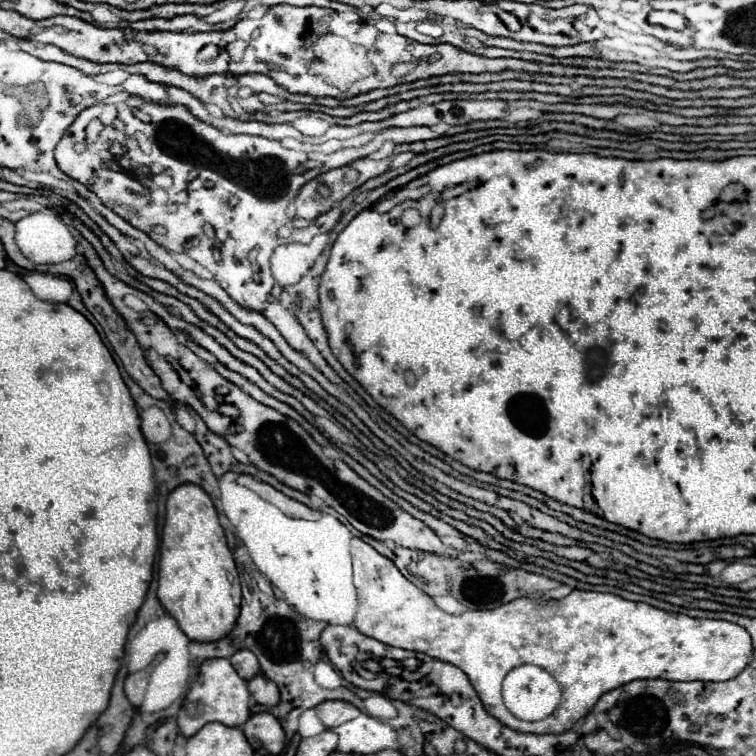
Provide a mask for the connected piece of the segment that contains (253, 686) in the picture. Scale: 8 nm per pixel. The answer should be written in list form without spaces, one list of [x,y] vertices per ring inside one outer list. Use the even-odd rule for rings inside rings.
[[[264,675],[252,677],[248,681],[248,691],[260,705],[266,705],[266,707],[272,707],[280,701],[280,691],[278,691],[276,683]]]

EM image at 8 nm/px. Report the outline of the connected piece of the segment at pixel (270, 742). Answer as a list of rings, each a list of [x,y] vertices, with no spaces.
[[[268,711],[250,715],[250,719],[244,723],[244,735],[252,747],[264,747],[272,755],[280,755],[284,749],[284,729]]]

